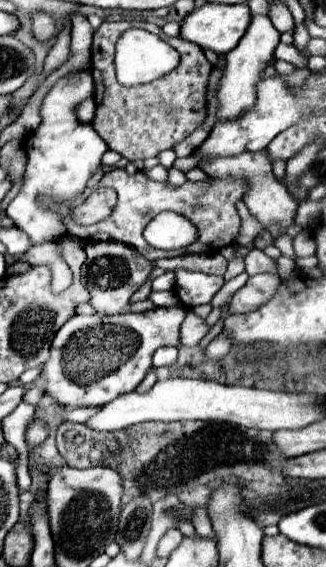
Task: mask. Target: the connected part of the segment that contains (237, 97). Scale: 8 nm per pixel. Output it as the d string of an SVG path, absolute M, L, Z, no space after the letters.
M254 16L246 34L238 42L234 50L226 54L226 66L220 78L218 86L218 112L216 112L216 122L232 120L234 116L242 116L250 112L256 104L256 84L262 80L264 68L272 64L274 60L274 50L280 44L280 32L272 26L268 16Z

